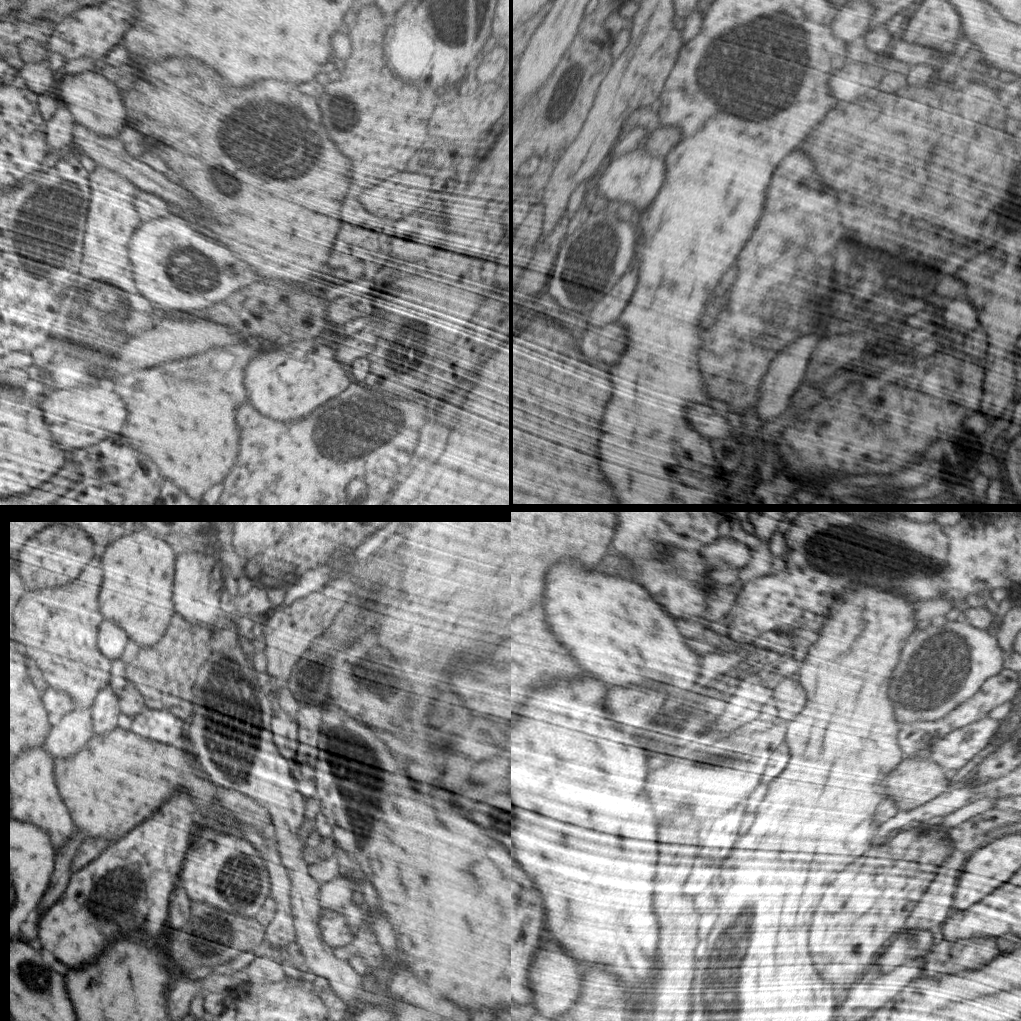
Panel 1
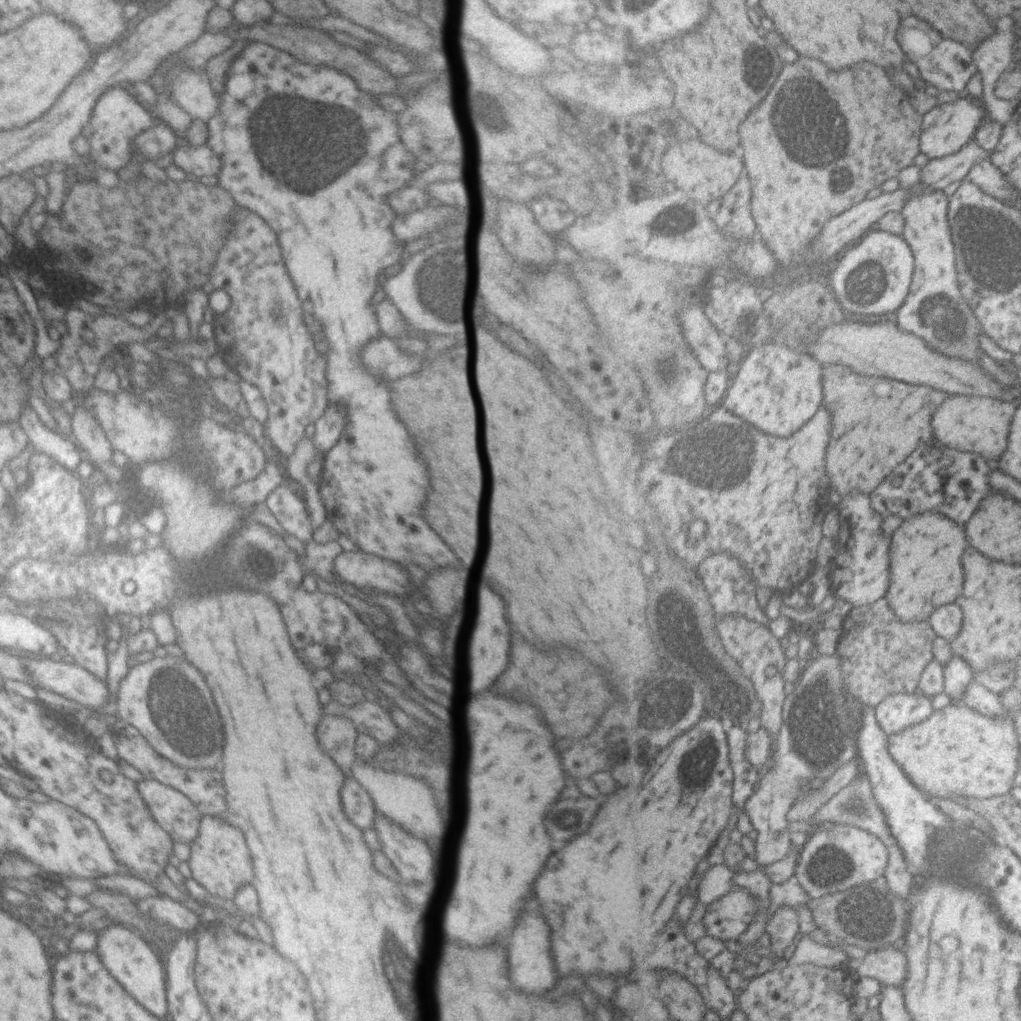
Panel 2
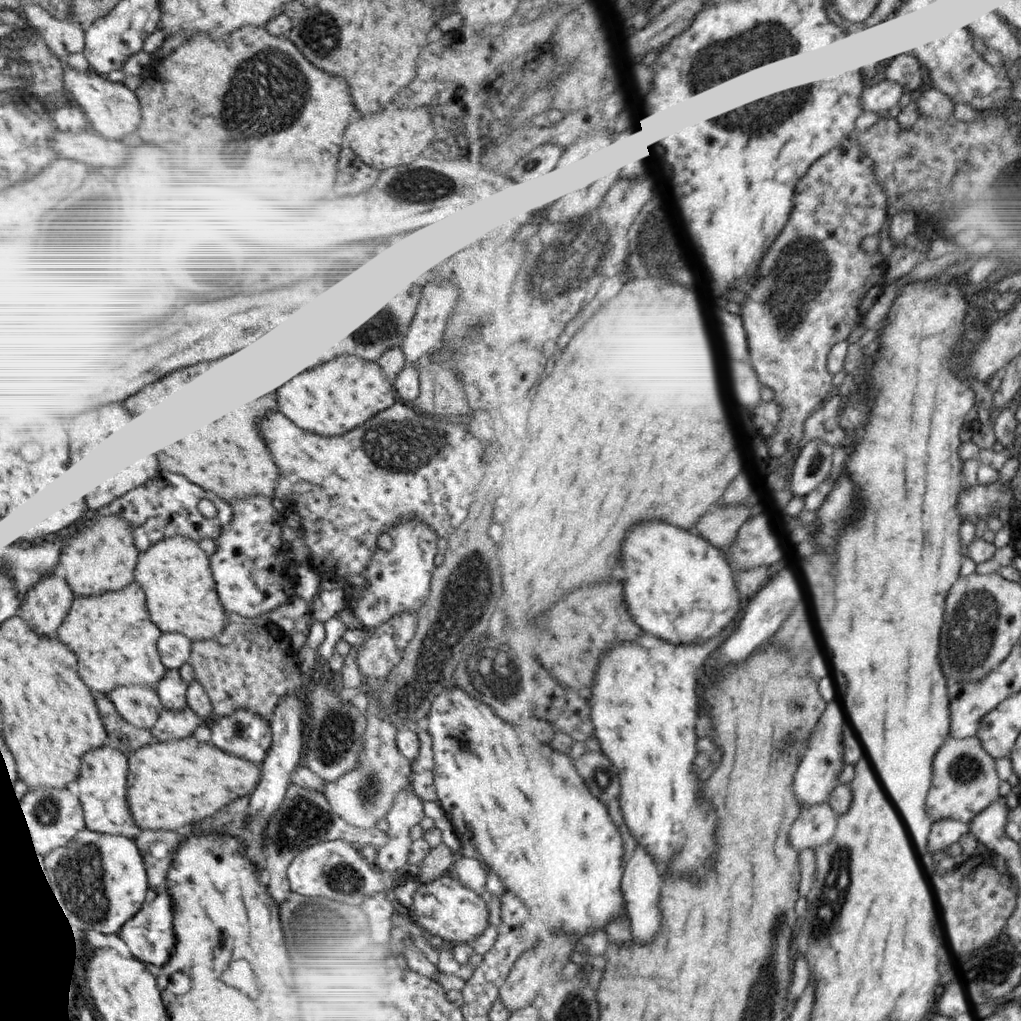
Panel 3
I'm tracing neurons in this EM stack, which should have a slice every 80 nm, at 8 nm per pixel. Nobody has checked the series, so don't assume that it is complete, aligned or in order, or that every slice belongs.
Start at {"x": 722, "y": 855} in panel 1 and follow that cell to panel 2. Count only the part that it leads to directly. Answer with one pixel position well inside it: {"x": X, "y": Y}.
{"x": 409, "y": 857}

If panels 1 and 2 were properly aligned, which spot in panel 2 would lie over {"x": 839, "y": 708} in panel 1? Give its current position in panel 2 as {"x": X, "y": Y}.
{"x": 283, "y": 749}

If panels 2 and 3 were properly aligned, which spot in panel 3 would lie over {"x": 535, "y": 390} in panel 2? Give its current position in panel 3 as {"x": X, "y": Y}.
{"x": 578, "y": 357}

